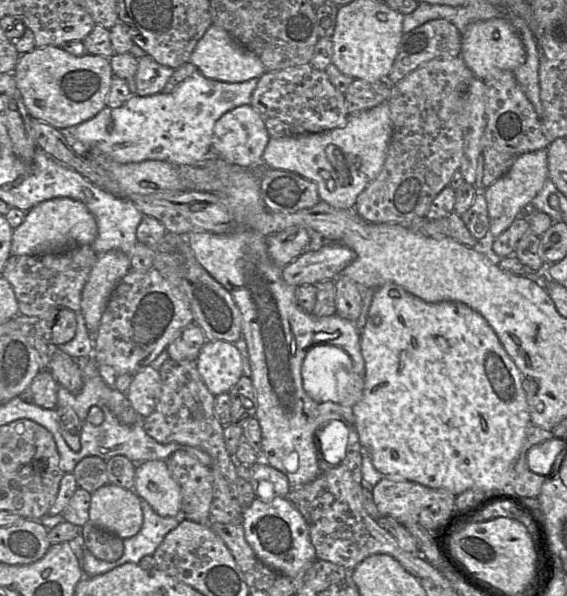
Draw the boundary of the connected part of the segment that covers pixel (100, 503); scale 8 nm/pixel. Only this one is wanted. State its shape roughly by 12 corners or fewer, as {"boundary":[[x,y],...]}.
{"boundary":[[133,489],[92,493],[89,522],[121,539],[143,524]]}

